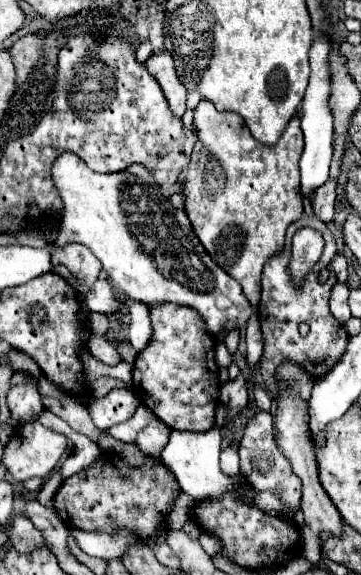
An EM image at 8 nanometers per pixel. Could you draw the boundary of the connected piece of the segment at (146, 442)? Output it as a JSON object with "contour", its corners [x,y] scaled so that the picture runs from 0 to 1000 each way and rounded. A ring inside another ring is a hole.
{"contour":[[[429,727],[413,736],[413,741],[380,755],[374,772],[380,772],[396,786],[413,786],[413,790],[446,786],[452,776],[463,772],[463,765],[468,765],[471,753],[474,748],[454,739],[452,734]]]}

